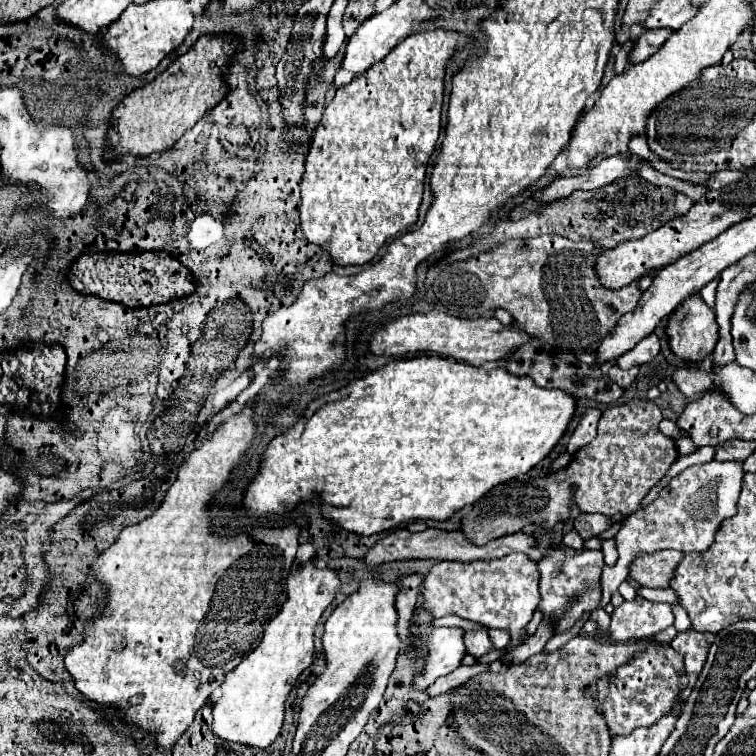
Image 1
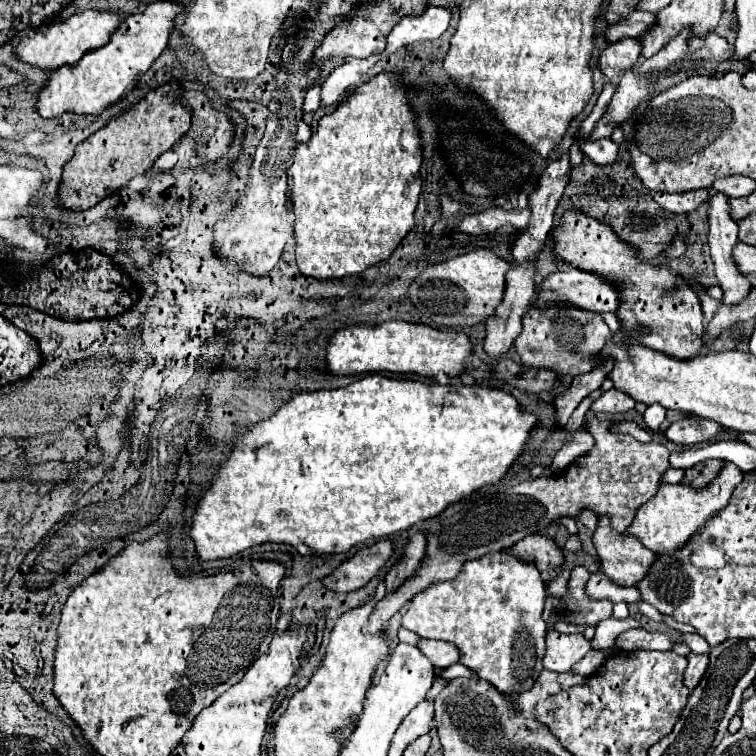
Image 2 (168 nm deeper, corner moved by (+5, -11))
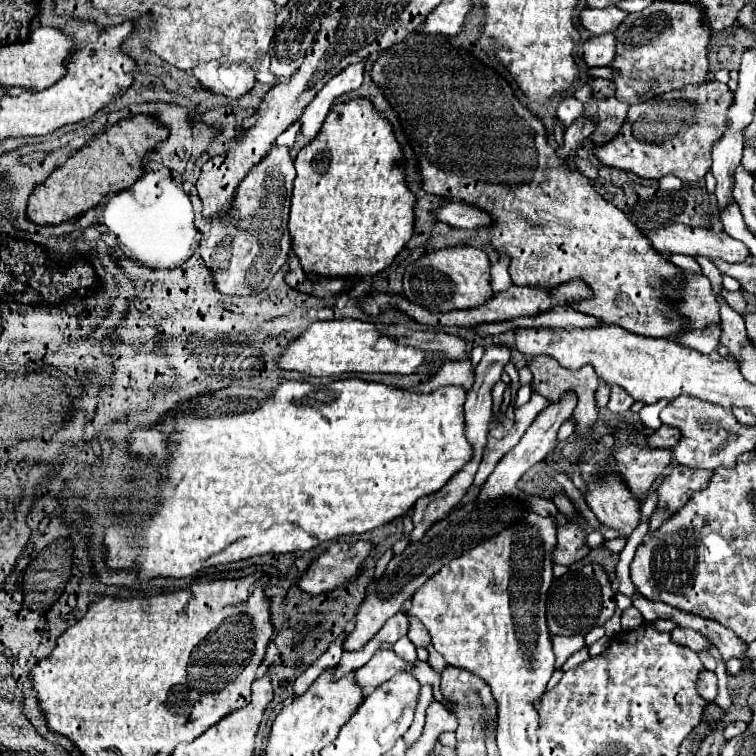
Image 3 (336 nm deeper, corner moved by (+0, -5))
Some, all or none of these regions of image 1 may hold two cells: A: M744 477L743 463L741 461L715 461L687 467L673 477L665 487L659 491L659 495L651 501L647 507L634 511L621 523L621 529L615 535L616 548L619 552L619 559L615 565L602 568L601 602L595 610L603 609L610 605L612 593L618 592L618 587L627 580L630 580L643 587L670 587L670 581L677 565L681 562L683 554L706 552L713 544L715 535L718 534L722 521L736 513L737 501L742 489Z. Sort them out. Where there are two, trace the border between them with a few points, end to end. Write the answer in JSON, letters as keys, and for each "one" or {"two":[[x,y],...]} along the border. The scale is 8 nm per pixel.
{"A":{"two":[[684,553],[666,548],[655,552],[643,551],[629,563],[627,569],[628,576]]}}

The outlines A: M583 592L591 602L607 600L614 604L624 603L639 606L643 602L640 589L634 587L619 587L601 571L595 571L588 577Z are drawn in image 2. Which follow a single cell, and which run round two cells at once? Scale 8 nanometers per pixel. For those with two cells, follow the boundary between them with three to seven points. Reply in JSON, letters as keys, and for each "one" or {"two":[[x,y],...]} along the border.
{"A":"one"}

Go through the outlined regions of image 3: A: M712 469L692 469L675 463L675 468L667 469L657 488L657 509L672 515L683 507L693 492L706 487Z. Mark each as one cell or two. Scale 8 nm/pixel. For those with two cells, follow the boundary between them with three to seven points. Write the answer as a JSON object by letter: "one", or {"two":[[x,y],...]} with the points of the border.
{"A":"one"}

